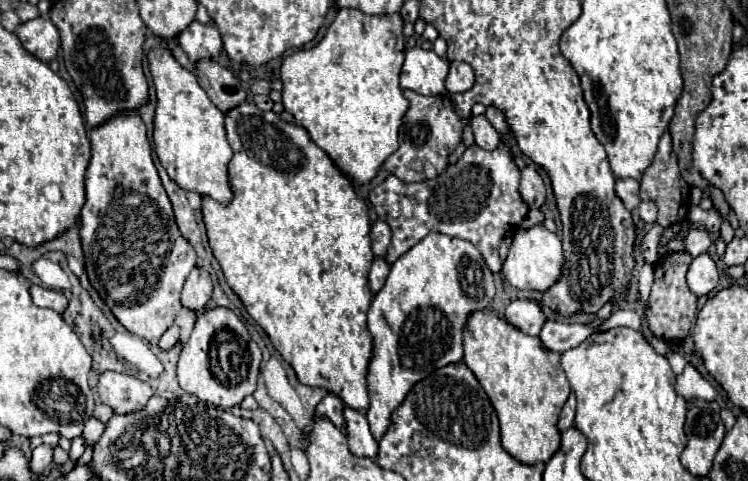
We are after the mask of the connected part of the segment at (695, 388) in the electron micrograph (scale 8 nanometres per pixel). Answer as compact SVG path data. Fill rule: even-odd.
M687 364L685 370L677 376L675 392L681 398L685 398L685 400L689 400L689 398L701 398L701 400L709 400L711 402L717 396L715 388L691 364Z

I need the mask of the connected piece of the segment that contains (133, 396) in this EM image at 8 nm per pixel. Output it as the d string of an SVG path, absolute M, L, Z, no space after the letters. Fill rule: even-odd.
M103 372L97 382L97 392L101 402L113 408L115 414L139 412L155 394L149 384L119 372Z

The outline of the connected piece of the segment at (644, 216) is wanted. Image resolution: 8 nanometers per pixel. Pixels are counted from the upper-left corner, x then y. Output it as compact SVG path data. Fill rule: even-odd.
M643 200L639 204L639 216L643 222L649 222L653 224L657 220L657 206L651 202L651 200Z

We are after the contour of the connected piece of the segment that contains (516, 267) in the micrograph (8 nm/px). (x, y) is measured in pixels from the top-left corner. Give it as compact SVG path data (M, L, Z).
M537 224L525 232L515 232L513 246L503 264L503 276L515 288L543 292L559 280L561 264L563 264L563 250L561 250L559 236L545 230L541 224Z

